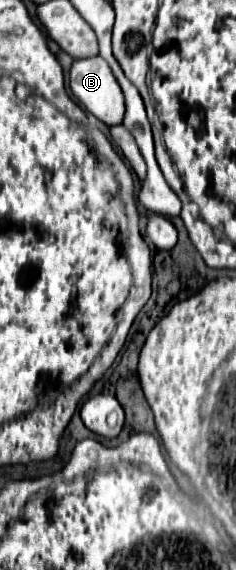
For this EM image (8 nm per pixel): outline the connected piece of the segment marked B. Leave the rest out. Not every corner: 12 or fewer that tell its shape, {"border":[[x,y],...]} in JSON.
{"border":[[101,56],[73,60],[69,88],[107,126],[121,124],[123,92]]}

